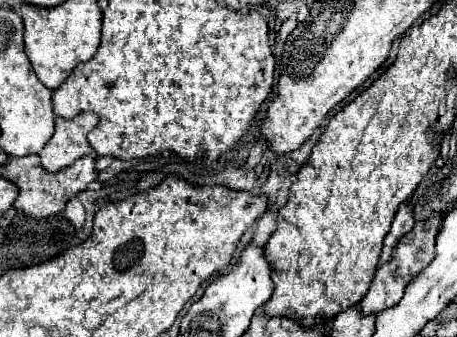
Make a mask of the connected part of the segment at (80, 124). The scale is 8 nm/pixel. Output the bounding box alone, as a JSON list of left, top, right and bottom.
[40,113,98,173]

